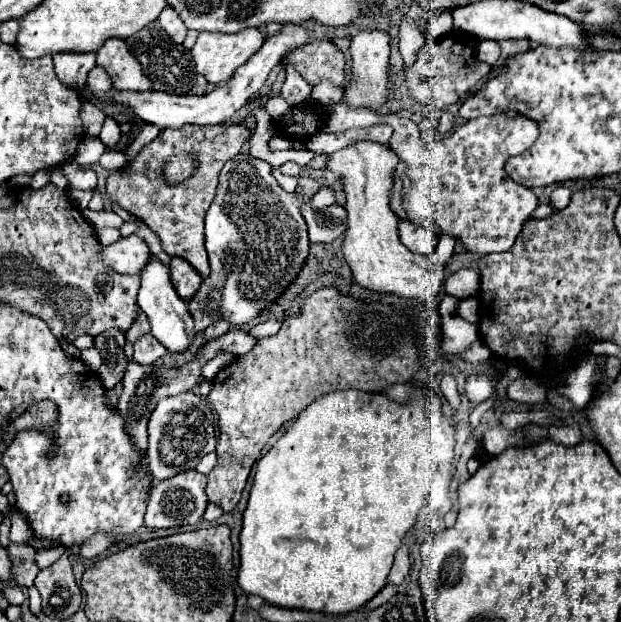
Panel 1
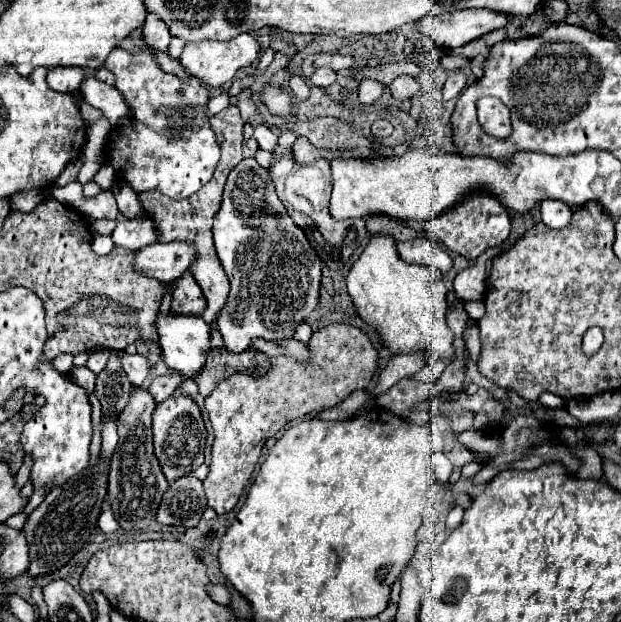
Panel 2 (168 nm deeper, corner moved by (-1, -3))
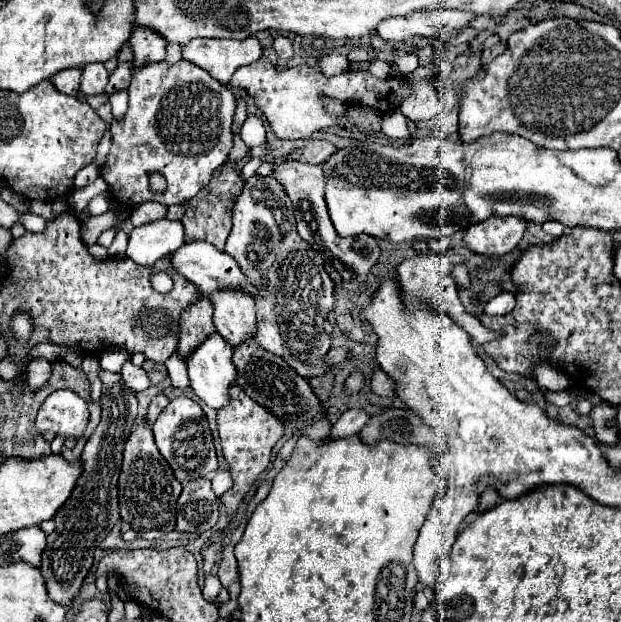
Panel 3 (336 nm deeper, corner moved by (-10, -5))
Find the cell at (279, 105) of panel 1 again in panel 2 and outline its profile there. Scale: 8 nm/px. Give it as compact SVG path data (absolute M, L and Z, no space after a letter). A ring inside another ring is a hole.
M291 129L281 131L277 147L273 149L273 163L269 167L269 175L275 183L277 195L279 195L281 203L285 205L289 217L305 233L305 237L309 239L311 247L317 251L321 261L329 269L341 271L369 235L365 229L365 221L363 219L333 221L333 217L329 217L329 200L332 190L329 161L327 159L315 159L313 163L307 163L307 165L297 163L293 157L293 151L291 151L295 139L297 139L297 135Z

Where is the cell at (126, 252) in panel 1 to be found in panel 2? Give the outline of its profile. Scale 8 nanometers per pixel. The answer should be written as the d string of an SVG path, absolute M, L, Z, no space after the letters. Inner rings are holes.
M157 243L141 249L141 253L135 253L135 269L163 283L175 283L185 271L191 269L195 257L197 249L193 243Z

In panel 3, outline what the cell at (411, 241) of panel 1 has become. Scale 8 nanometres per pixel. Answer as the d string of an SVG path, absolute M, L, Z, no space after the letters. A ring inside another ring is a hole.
M426 251L426 253L414 255L410 259L404 259L398 265L398 279L400 279L402 291L408 295L410 301L416 301L416 299L430 301L436 311L442 311L442 313L450 315L472 337L472 341L476 345L482 345L482 343L486 343L486 341L490 341L490 339L496 337L492 331L488 331L486 327L482 327L482 323L476 317L472 317L470 313L464 311L464 307L462 307L462 303L458 299L456 279L452 277L452 263L444 255L438 255L434 251Z

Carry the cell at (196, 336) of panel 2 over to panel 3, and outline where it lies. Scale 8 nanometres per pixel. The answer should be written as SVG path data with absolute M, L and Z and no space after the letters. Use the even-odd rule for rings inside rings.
M212 333L186 359L190 387L212 409L228 403L228 387L236 379L232 347L222 335Z

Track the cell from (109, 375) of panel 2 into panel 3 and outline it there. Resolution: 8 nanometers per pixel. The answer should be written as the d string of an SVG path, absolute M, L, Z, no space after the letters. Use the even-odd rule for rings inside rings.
M100 371L102 379L102 421L94 435L88 439L82 451L82 475L70 495L70 499L54 515L56 529L48 535L46 551L42 553L42 577L48 589L48 595L68 605L82 587L86 573L92 567L94 551L100 547L102 539L112 531L114 525L122 521L118 515L118 475L122 463L124 441L136 423L136 393L122 383L122 375Z

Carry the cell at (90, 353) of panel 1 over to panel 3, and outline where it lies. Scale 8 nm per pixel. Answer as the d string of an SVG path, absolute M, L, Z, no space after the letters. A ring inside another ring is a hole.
M112 349L112 351L106 351L102 357L100 357L100 365L102 369L106 371L112 371L112 373L118 373L122 369L122 363L130 359L130 353L124 351L124 349Z

